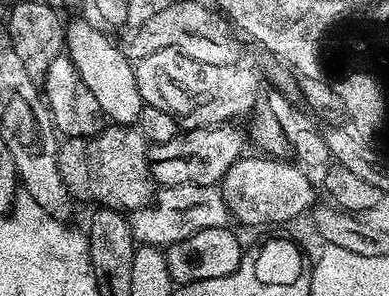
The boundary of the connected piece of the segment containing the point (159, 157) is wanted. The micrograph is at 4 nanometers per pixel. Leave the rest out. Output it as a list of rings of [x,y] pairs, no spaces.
[[[237,124],[200,126],[194,130],[180,132],[166,143],[150,145],[149,167],[154,183],[161,188],[179,184],[217,186],[227,168],[231,168],[231,164],[235,164],[246,153],[246,131],[233,125]]]

